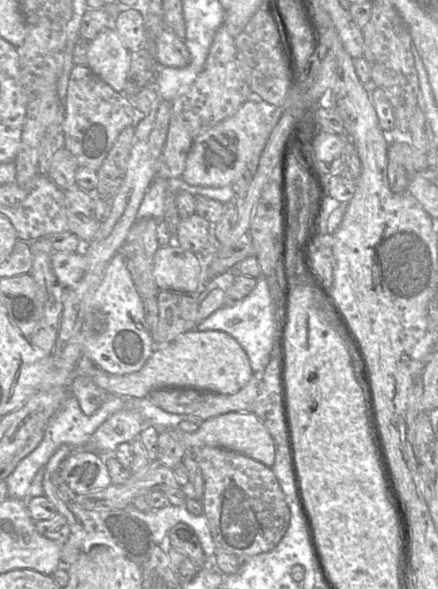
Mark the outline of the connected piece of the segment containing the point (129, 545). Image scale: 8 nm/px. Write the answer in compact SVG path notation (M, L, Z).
M60 466L52 474L43 478L44 496L55 506L58 514L66 517L70 526L70 535L63 543L61 567L67 570L81 555L89 552L94 546L104 546L114 550L134 562L140 568L147 562L157 545L148 526L142 520L130 515L126 510L90 511L74 502L64 502L60 499L58 489L62 484Z

